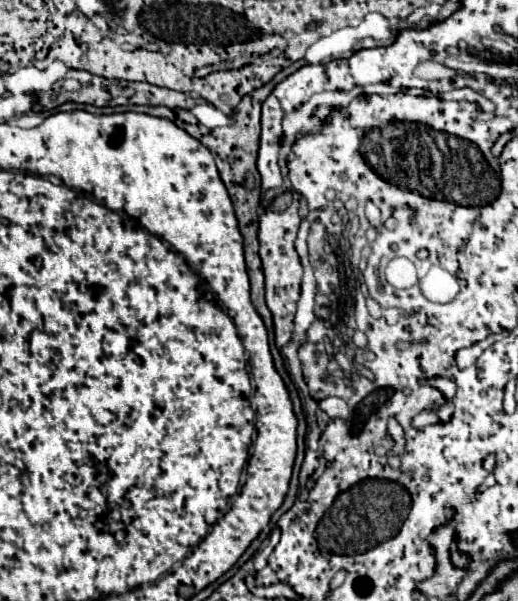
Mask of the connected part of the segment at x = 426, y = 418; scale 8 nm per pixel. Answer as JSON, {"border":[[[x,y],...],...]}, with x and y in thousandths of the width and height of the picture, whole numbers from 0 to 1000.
{"border":[[[815,682],[811,687],[801,691],[795,697],[795,709],[822,709],[834,707],[840,704],[847,704],[849,696],[847,691],[830,684],[830,682]]]}

